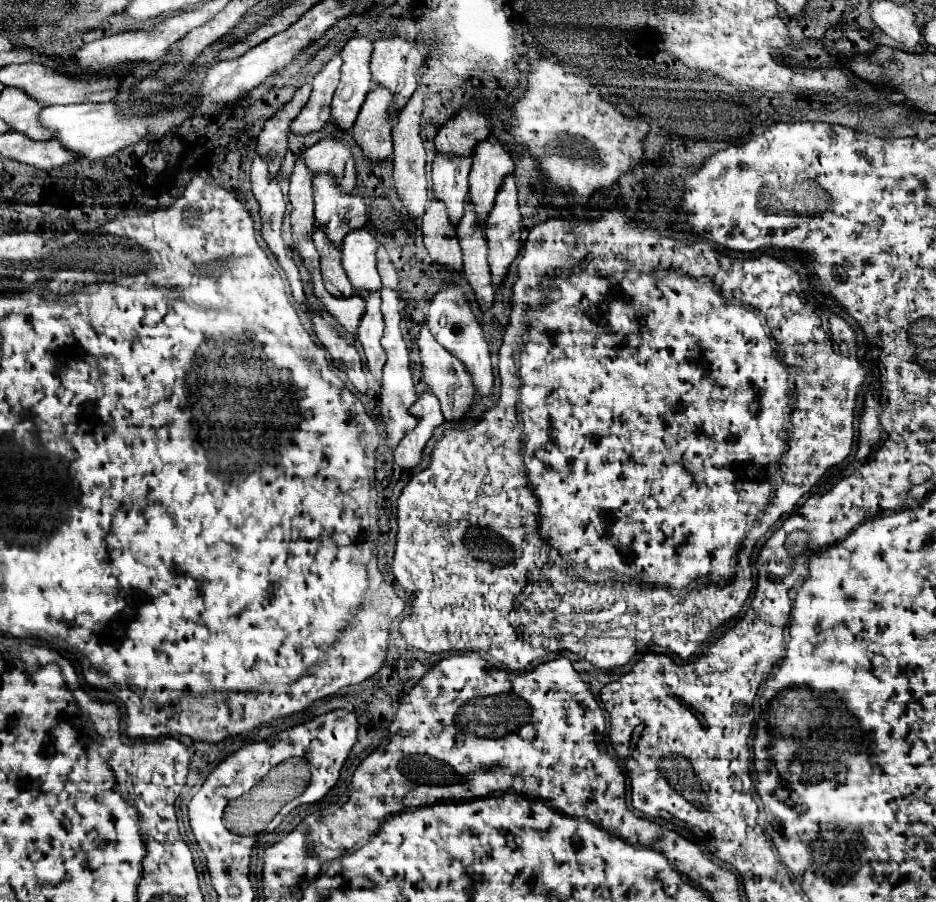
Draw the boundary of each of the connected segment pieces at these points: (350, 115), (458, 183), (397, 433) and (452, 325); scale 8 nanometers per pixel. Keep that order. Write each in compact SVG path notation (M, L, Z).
M365 36L351 38L341 50L341 80L333 96L331 118L343 128L349 128L355 122L367 92L373 90L373 78L369 70L371 50L373 44Z
M437 152L433 160L433 184L435 196L447 204L449 218L453 224L463 216L463 202L467 200L469 184L467 176L471 170L471 156L447 156Z
M381 288L381 312L383 312L383 320L385 320L385 330L383 330L383 338L381 338L381 346L387 354L387 362L383 366L383 378L381 378L381 414L385 418L385 432L389 436L387 444L391 448L395 448L399 444L399 440L403 438L403 434L411 428L415 428L415 418L409 414L411 404L417 400L417 392L411 380L411 370L409 370L409 356L407 356L407 346L401 338L401 330L399 330L399 290L389 290L389 288Z
M445 284L431 300L429 310L427 310L427 324L431 328L431 334L435 336L435 340L447 348L449 352L453 352L463 364L465 368L471 372L473 376L473 384L481 394L491 394L491 386L493 386L493 368L491 368L491 360L489 360L489 346L483 334L481 324L477 322L473 310L471 310L471 302L467 300L465 292L461 286L457 284Z

